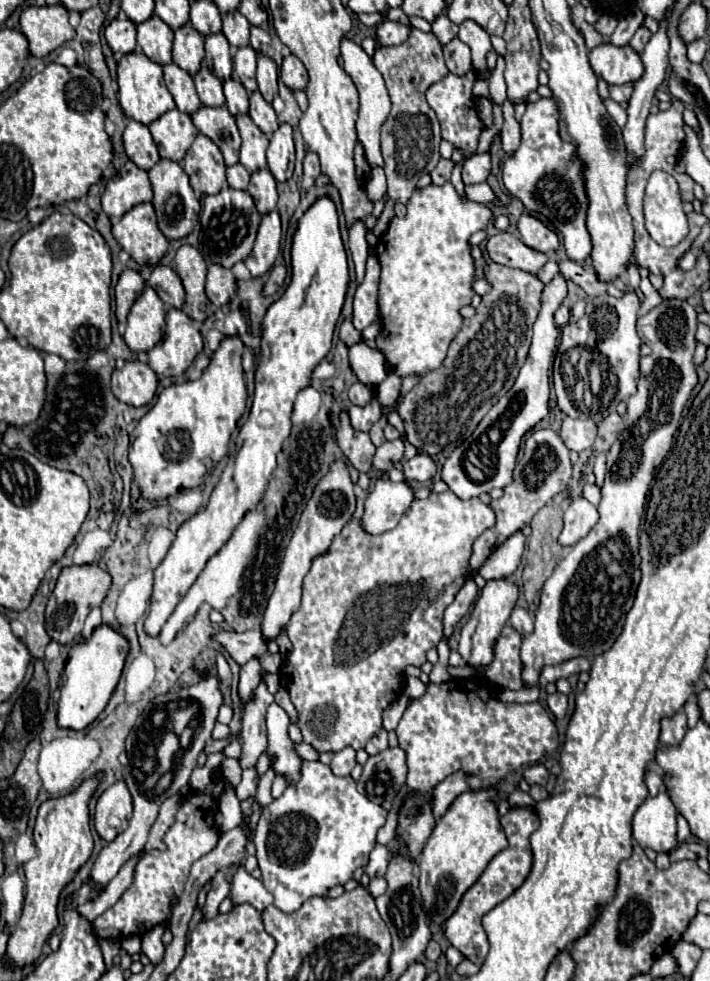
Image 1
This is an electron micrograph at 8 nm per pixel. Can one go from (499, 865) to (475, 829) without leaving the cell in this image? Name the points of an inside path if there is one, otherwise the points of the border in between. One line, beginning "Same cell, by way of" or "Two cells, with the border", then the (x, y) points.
Two cells, with the border (460, 903), (464, 894), (484, 873), (490, 860), (496, 854), (505, 850), (505, 847), (508, 847), (508, 839), (500, 824), (499, 817)

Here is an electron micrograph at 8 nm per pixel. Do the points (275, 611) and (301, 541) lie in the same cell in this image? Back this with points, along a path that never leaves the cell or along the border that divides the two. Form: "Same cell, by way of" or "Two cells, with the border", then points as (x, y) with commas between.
Same cell, by way of (290, 575)

